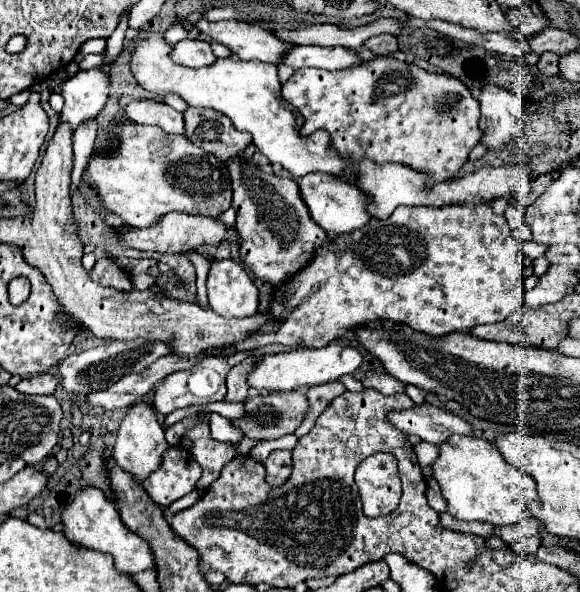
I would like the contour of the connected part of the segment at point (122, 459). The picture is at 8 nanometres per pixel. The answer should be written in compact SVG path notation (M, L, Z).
M143 402L143 404L133 406L125 414L125 418L123 418L123 422L117 430L117 442L115 442L115 448L113 448L113 458L115 458L115 464L121 470L129 472L141 484L143 480L149 478L151 472L155 472L161 466L163 454L165 454L167 448L169 448L169 444L165 440L165 430L157 422L157 418L151 410L151 404Z

